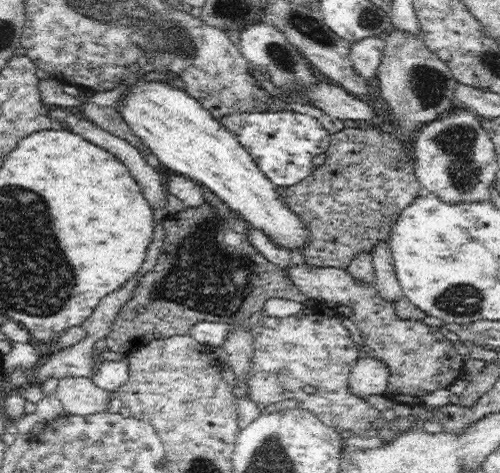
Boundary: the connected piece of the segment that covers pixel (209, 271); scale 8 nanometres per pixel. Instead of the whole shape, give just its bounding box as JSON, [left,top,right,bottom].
[105,198,310,357]

